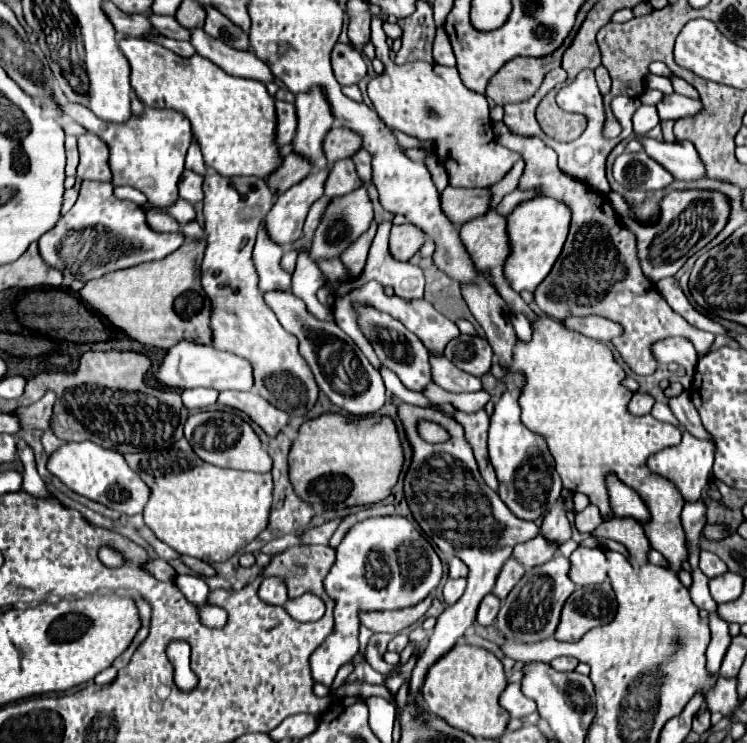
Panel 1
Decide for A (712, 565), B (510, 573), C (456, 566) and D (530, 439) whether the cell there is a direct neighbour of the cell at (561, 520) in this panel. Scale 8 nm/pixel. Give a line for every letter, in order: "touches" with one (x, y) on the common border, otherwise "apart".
A: apart
B: apart
C: apart
D: touches (551, 505)

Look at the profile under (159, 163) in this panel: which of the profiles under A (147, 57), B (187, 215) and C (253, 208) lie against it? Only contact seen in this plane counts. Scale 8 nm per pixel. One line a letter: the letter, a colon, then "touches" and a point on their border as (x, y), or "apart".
A: touches (179, 114)
B: touches (173, 203)
C: apart

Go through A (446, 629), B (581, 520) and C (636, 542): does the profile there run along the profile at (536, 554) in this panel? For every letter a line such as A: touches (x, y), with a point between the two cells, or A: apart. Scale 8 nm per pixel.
A: touches (522, 542)
B: apart
C: apart

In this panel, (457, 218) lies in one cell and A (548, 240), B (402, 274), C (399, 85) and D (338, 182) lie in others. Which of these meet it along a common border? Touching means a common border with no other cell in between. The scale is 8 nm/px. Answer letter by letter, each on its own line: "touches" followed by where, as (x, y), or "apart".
A: apart
B: apart
C: touches (466, 187)
D: apart

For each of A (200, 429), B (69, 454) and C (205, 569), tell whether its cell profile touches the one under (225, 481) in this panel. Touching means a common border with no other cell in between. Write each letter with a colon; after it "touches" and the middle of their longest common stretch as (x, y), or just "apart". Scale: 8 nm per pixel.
A: touches (217, 465)
B: touches (140, 479)
C: touches (197, 558)

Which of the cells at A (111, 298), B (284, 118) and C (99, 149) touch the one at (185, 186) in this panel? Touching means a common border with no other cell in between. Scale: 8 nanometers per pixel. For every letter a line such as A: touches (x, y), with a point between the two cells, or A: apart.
A: apart
B: apart
C: apart

